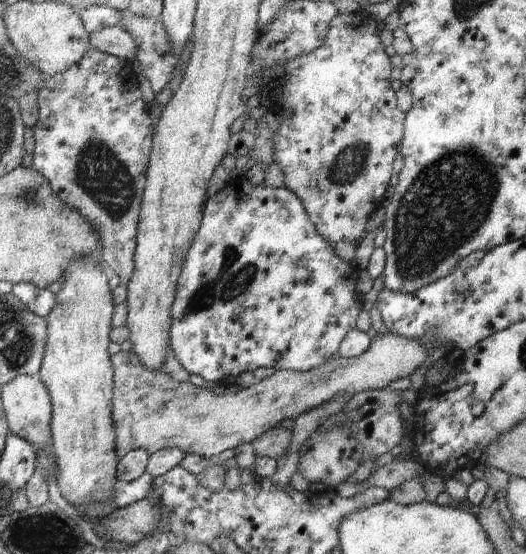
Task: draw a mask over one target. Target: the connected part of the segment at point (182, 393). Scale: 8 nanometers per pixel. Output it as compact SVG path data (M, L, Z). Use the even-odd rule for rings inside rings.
M393 332L379 333L371 340L369 349L364 354L352 358L334 356L327 363L306 372L275 370L273 375L249 388L241 387L237 393L226 392L218 396L212 390L197 387L190 381L175 381L161 370L148 370L131 351L118 352L110 356L114 369L112 420L116 433L116 452L120 459L126 453L139 448L144 449L149 455L165 448L179 448L184 454L197 454L211 458L223 451L234 450L243 443L252 443L253 440L275 427L277 423L281 423L283 417L295 419L306 411L327 404L339 395L352 398L367 390L384 392L389 383L403 377L409 378L431 353L431 350L417 340Z

